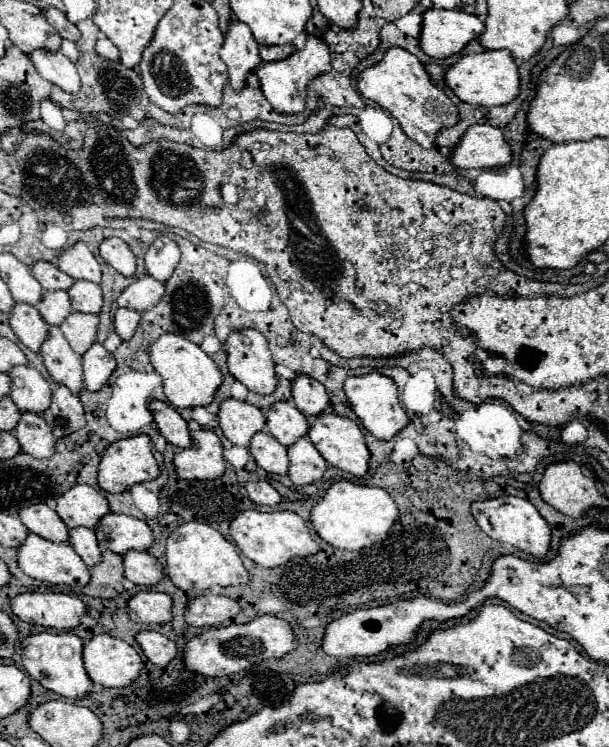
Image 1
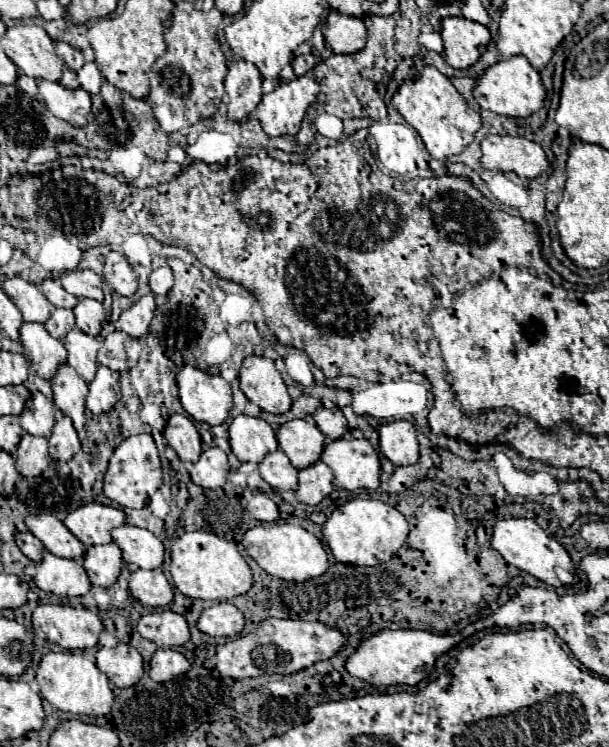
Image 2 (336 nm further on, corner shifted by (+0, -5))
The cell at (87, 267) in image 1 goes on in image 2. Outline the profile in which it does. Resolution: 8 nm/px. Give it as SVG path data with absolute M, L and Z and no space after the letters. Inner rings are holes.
M78 268L78 270L62 274L60 280L62 280L64 290L68 290L70 294L74 294L78 298L94 298L100 302L104 300L104 294L102 294L104 278L92 270L80 270Z

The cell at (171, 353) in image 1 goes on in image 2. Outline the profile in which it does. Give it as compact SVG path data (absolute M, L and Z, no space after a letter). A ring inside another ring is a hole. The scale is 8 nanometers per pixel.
M182 364L176 374L182 408L198 422L210 426L222 424L232 408L230 384L218 376L208 374L196 364Z

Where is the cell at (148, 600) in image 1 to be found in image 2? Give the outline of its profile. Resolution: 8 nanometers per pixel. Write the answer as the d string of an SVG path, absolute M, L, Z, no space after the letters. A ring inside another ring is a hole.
M164 608L150 614L144 614L138 620L138 634L152 640L160 648L182 646L190 640L190 630L184 616Z

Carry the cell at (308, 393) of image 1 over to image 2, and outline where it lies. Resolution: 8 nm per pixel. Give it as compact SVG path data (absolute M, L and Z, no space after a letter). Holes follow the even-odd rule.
M320 406L320 408L312 414L312 420L314 420L314 424L320 428L320 432L322 432L326 438L330 438L330 440L340 438L340 436L348 430L346 418L344 418L344 414L342 414L342 410L340 410L338 406L334 406L334 408L324 408L324 406Z

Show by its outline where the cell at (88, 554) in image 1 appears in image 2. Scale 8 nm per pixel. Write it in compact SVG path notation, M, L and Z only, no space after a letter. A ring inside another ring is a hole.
M114 542L96 544L86 548L82 556L82 564L94 586L108 588L116 582L122 570L122 552Z

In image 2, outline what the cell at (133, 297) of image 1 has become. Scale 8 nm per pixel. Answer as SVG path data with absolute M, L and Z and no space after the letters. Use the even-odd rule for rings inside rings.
M142 296L136 304L132 304L128 310L124 310L116 322L116 328L134 336L134 338L142 338L148 332L150 320L154 318L154 310L156 310L156 302L154 296Z

